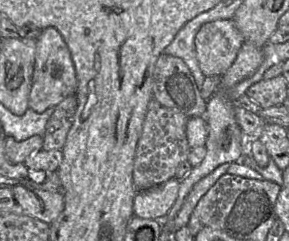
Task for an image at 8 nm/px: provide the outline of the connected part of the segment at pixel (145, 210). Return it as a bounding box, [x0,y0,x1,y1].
[133,177,180,219]

